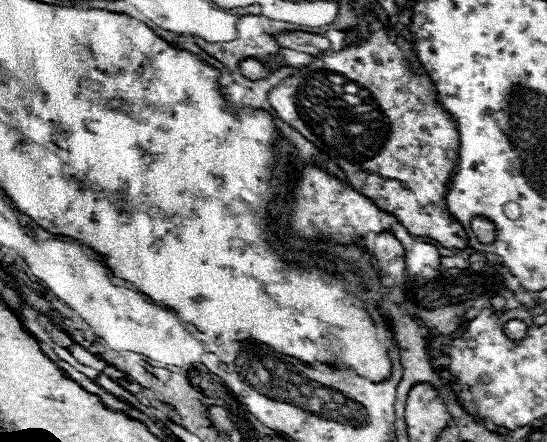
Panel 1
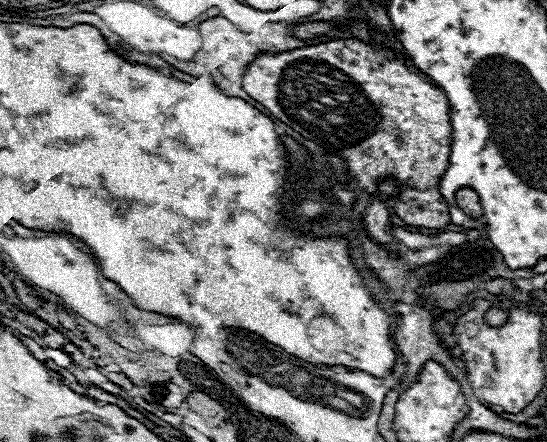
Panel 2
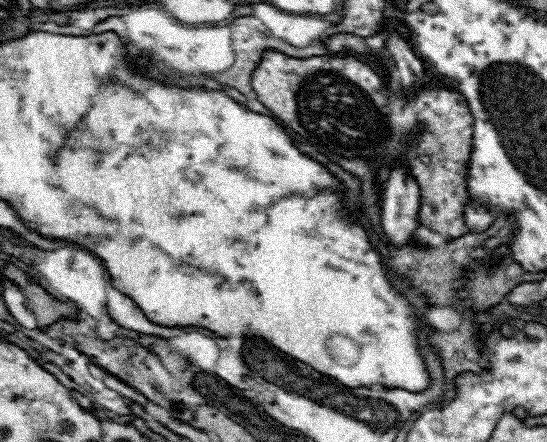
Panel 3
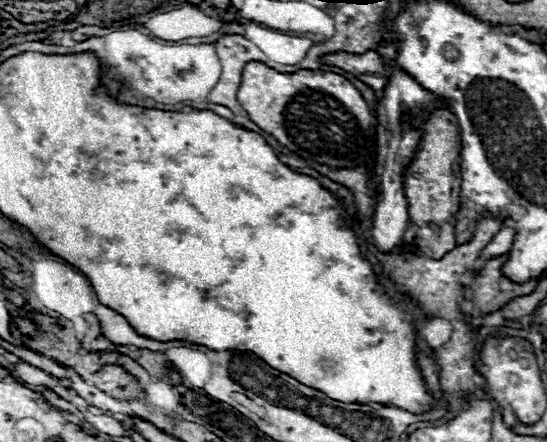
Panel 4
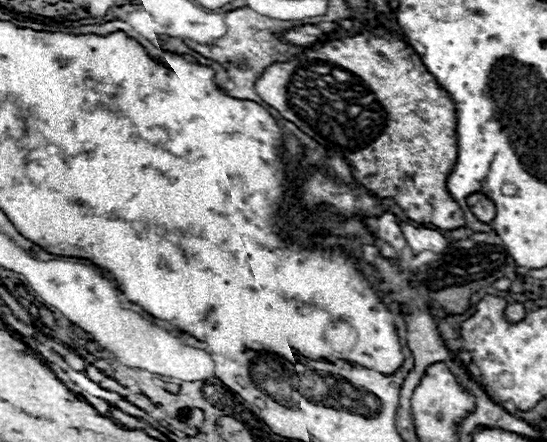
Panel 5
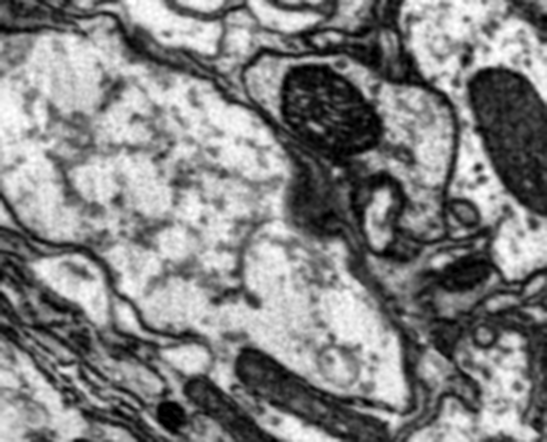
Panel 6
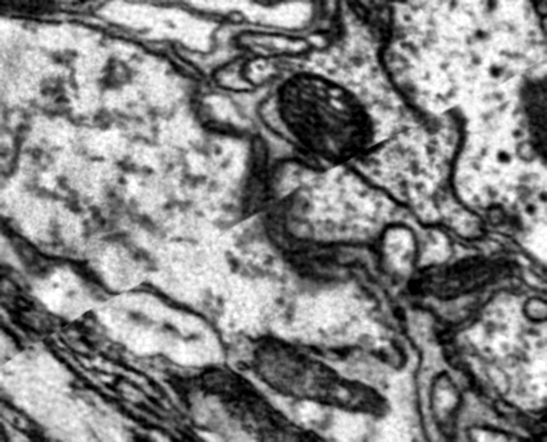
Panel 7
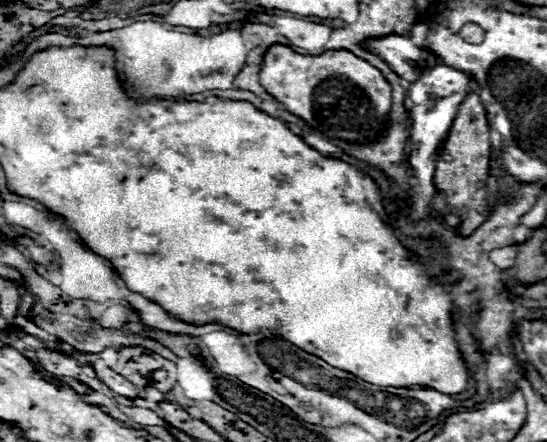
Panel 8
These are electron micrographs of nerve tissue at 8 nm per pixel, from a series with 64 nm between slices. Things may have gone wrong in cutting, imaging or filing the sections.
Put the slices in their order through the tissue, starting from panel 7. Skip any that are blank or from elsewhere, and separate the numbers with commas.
7, 1, 5, 2, 6, 3, 4, 8

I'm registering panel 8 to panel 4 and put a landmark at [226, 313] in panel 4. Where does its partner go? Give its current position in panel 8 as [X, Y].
[256, 298]

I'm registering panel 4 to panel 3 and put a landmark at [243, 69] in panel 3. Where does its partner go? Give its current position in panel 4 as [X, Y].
[230, 85]

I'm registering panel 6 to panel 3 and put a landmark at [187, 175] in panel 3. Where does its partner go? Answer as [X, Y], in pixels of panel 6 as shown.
[192, 183]

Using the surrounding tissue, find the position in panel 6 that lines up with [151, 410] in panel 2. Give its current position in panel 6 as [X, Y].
[161, 430]

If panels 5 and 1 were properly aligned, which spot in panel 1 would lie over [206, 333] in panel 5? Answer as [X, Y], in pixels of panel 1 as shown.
[194, 318]

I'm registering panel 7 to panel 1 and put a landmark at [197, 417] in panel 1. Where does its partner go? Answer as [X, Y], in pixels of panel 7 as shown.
[221, 417]

